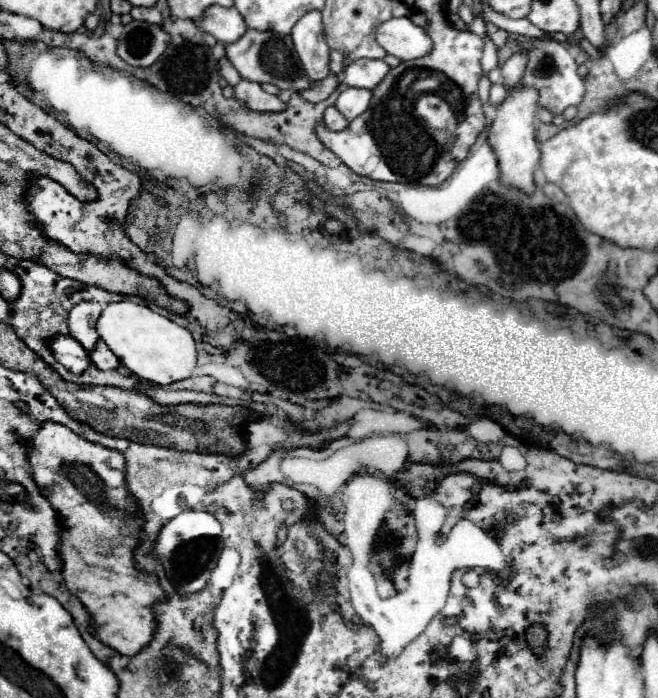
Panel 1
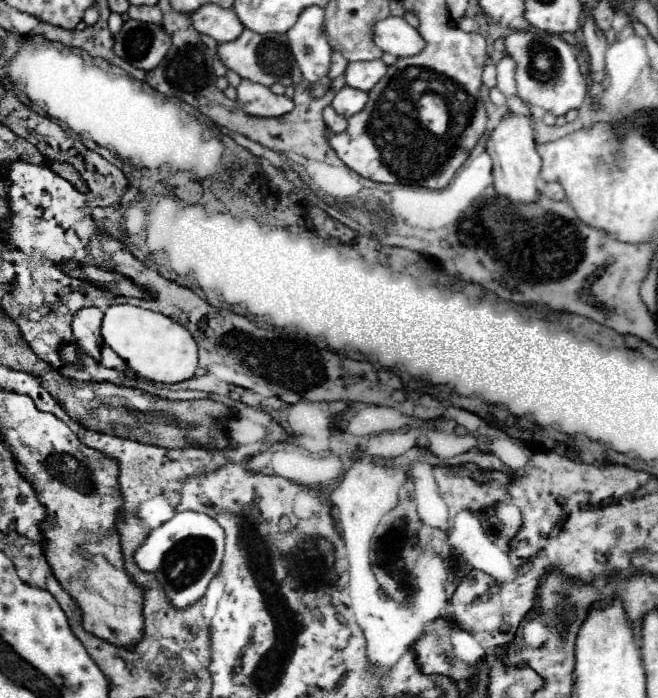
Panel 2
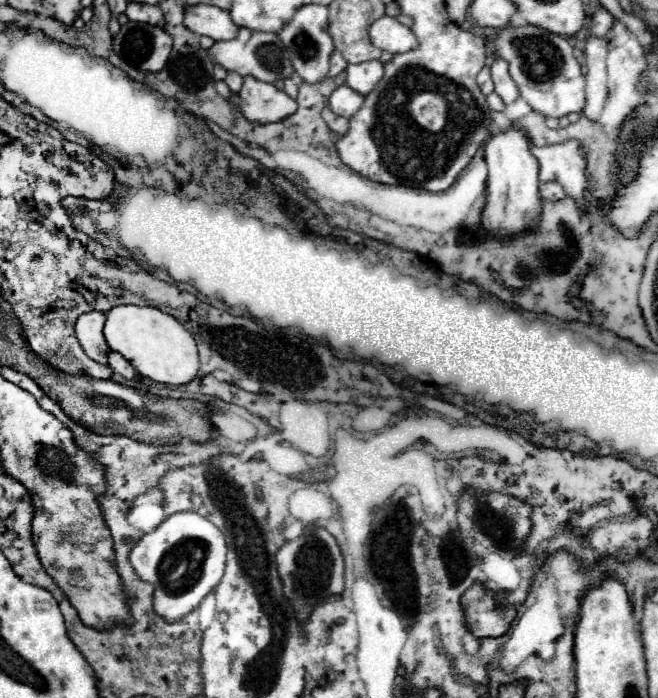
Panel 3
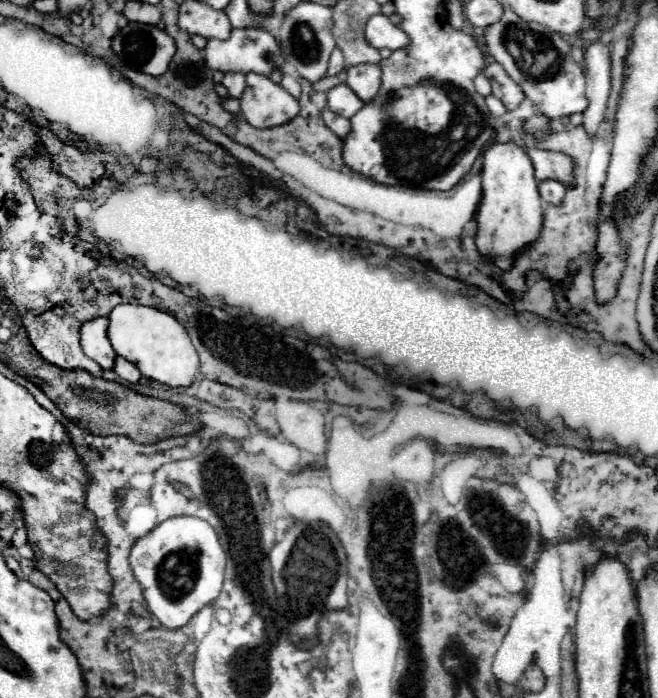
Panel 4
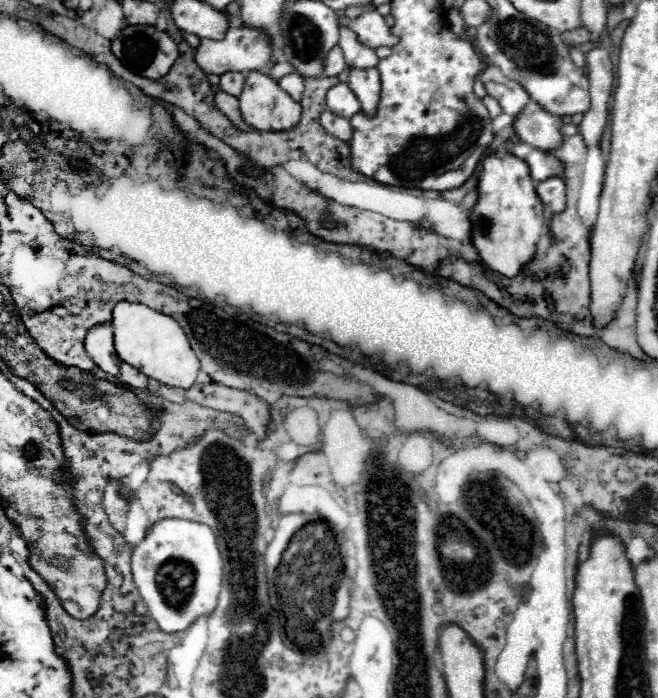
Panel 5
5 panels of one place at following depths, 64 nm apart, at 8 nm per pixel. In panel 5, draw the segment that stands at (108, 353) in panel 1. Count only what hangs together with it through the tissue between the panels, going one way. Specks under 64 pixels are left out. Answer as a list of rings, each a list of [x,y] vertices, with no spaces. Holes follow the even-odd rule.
[[[128,364],[120,366],[120,380],[130,388],[146,388],[148,386],[148,378],[140,370],[136,370]]]

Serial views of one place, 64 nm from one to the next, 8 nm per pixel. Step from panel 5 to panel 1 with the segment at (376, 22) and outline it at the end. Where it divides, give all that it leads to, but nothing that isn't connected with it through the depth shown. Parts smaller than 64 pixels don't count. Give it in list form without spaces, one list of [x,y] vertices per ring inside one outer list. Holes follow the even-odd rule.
[[[390,18],[376,30],[376,42],[400,60],[414,60],[430,52],[432,40],[424,28],[416,26],[410,18]]]

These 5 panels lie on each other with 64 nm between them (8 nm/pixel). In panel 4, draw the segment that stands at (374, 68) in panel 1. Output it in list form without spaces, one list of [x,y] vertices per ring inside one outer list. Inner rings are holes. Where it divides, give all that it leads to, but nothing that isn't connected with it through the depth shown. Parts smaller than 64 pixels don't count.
[[[360,64],[348,68],[346,84],[356,92],[356,96],[368,104],[378,94],[380,88],[380,66],[378,64]]]

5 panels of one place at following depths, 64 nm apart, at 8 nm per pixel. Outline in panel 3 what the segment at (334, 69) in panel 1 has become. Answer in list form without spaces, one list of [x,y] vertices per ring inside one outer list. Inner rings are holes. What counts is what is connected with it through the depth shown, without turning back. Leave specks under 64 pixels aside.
[[[334,50],[332,58],[330,58],[330,72],[328,72],[328,76],[338,76],[346,66],[348,66],[348,62],[344,60],[344,56],[338,50]]]

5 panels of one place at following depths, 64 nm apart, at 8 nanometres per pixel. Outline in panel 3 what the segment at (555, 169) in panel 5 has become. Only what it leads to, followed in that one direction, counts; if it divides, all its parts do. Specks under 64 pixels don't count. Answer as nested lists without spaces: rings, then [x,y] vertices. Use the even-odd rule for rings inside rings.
[[[566,142],[556,146],[542,146],[532,148],[532,154],[536,156],[540,164],[540,180],[554,180],[564,186],[566,194],[576,198],[584,208],[590,208],[588,202],[584,202],[584,192],[588,188],[588,180],[584,176],[586,160],[580,154],[578,142]]]

